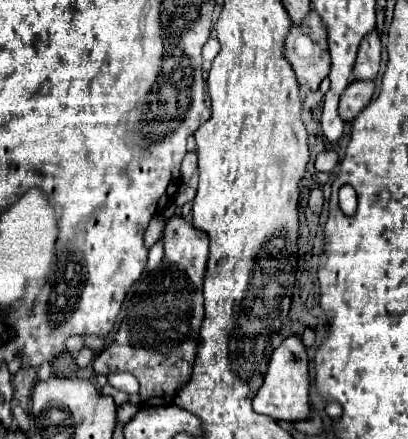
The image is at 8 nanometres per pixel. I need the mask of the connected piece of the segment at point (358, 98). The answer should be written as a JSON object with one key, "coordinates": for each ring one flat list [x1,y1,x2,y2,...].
{"coordinates":[[359,80,359,82,351,82,347,86,347,90,343,92,341,96,341,102,339,102,339,116,345,120,345,122,351,122,371,100,373,96,373,90,375,90,375,84,369,82,369,80]]}

